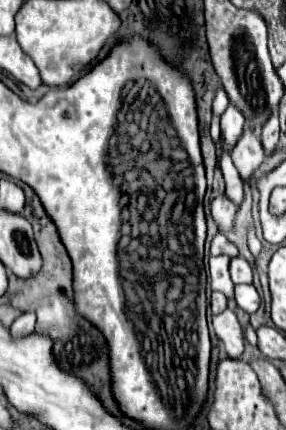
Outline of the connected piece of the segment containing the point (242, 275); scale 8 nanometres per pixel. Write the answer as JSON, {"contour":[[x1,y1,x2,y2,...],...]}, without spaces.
{"contour":[[238,256,230,260,230,276,234,284,252,284,252,266,246,258]]}

